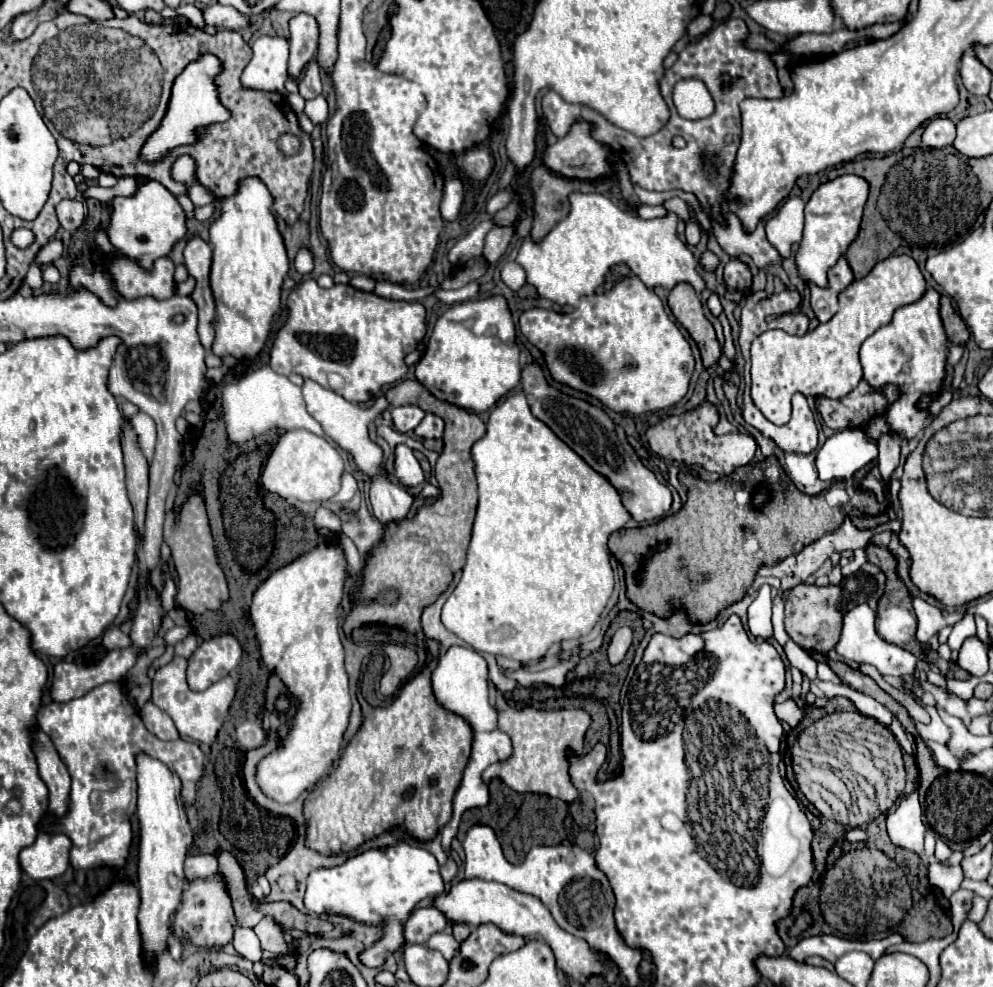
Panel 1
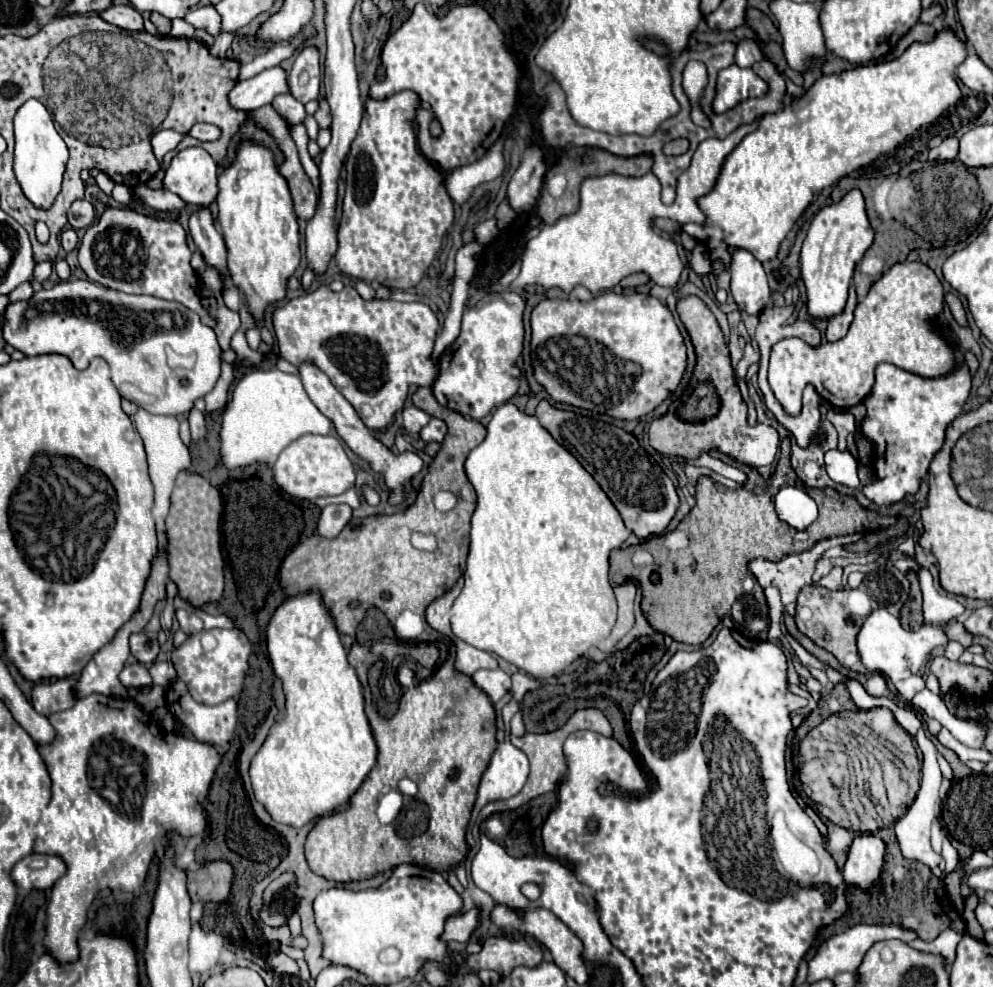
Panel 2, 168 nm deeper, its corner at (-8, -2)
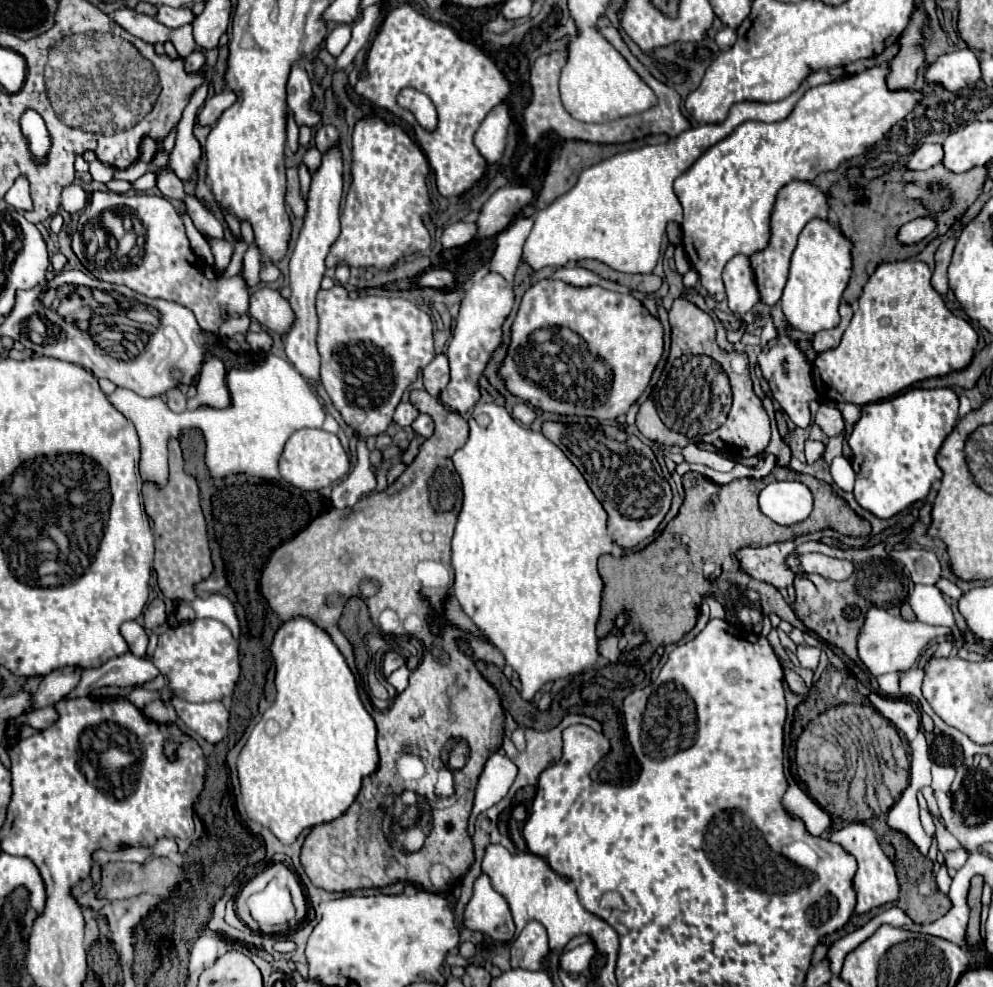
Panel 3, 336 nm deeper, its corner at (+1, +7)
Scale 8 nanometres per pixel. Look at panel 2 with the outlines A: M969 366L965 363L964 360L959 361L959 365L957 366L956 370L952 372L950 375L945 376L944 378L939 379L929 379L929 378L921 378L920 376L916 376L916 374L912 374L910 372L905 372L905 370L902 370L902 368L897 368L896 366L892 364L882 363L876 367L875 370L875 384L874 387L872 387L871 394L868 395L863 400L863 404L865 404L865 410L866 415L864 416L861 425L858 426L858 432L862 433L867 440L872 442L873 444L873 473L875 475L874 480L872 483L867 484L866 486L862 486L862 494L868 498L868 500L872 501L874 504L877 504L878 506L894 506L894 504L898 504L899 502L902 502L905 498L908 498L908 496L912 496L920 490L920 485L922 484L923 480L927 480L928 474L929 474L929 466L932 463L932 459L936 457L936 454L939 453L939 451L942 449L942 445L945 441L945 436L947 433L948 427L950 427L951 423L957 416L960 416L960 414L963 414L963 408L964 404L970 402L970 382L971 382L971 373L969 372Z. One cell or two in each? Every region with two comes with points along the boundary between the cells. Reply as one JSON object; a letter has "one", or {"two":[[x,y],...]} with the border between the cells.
{"A":"one"}

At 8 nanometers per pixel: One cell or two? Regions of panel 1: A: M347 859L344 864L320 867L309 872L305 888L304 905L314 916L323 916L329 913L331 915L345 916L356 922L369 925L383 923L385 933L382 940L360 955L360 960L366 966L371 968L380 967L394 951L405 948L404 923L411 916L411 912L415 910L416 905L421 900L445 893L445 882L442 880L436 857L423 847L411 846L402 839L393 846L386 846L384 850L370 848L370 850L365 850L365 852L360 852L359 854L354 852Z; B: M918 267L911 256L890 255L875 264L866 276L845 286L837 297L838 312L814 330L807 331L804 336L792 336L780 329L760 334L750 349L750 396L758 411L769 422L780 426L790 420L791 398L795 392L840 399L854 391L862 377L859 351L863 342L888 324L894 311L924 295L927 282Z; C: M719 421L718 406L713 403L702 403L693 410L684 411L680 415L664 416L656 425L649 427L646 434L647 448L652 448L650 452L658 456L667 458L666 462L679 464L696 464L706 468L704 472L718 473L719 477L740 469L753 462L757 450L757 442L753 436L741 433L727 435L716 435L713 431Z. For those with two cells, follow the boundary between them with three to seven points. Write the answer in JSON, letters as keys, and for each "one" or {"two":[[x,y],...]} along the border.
{"A":"one","B":"one","C":"one"}

